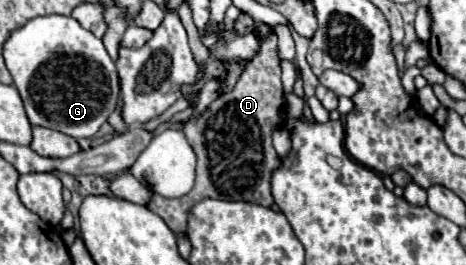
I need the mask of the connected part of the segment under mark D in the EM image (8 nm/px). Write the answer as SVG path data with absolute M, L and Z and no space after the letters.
M272 31L268 37L262 37L258 43L260 45L258 45L256 55L250 61L246 61L234 89L230 93L222 93L218 99L214 99L208 105L208 109L204 113L196 115L194 119L190 119L184 125L184 135L198 157L194 189L188 195L178 197L178 199L168 199L168 197L154 193L146 205L150 211L160 215L174 233L186 231L190 209L198 201L208 199L208 197L210 199L226 199L226 201L250 201L250 203L258 203L262 207L272 207L272 203L274 203L270 181L272 181L272 173L280 167L280 159L272 147L272 133L282 127L286 109L284 109L284 93L282 93L282 83L280 83L280 73L282 73L280 61L276 61L276 33Z

